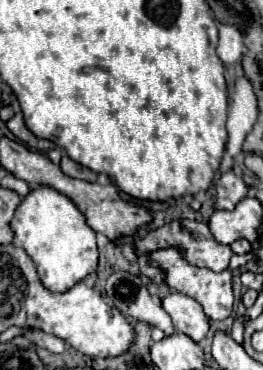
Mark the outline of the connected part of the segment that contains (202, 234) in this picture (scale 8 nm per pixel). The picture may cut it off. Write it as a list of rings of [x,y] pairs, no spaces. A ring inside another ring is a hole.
[[[176,219],[176,221],[170,221],[158,229],[152,229],[148,231],[146,235],[138,237],[132,245],[134,253],[136,253],[136,261],[138,261],[138,267],[140,267],[140,273],[146,275],[148,279],[152,279],[154,283],[164,283],[164,271],[160,267],[154,267],[150,263],[150,253],[158,251],[158,249],[166,249],[166,247],[176,247],[180,249],[182,257],[190,263],[190,265],[196,265],[196,267],[208,267],[212,271],[224,271],[228,269],[228,263],[230,263],[230,257],[232,257],[232,249],[230,245],[220,245],[214,241],[210,229],[206,223],[202,221],[190,221],[190,219]]]

